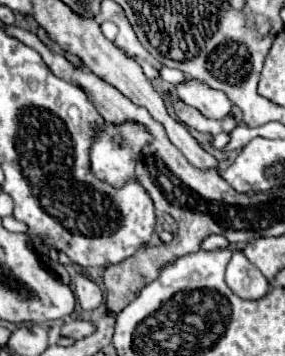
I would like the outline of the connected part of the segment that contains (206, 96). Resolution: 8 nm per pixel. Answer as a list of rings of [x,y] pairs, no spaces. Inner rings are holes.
[[[189,79],[175,85],[177,97],[181,97],[187,105],[197,107],[205,117],[223,119],[231,113],[233,103],[223,91],[213,91],[213,87],[205,87],[199,79]]]

